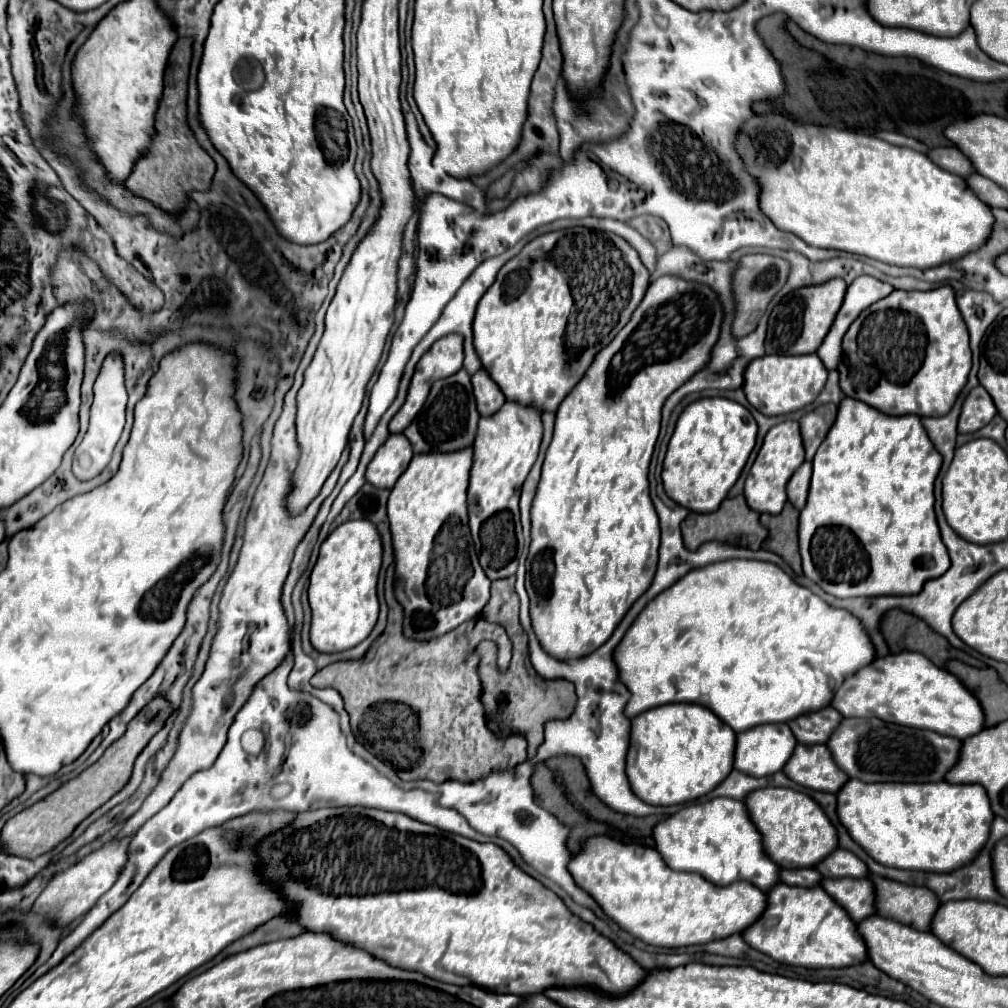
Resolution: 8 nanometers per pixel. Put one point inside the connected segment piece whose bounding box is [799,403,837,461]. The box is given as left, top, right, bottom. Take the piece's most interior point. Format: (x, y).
(814, 426)

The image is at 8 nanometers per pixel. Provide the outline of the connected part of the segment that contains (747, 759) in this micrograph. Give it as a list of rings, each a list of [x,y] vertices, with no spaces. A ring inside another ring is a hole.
[[[771,723],[769,727],[737,733],[733,767],[753,777],[773,775],[783,769],[795,745],[797,741],[785,723]]]

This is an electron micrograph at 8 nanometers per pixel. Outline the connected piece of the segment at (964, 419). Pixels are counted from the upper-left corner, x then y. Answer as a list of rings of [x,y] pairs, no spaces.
[[[979,385],[971,389],[967,395],[961,417],[959,417],[959,433],[975,433],[977,429],[985,427],[985,423],[991,423],[991,419],[997,415],[995,403],[991,401],[991,395]]]

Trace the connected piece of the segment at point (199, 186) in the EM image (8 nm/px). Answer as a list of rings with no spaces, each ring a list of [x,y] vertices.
[[[181,37],[173,45],[165,69],[165,91],[155,115],[155,135],[151,139],[149,149],[137,159],[129,179],[125,181],[127,189],[135,191],[141,197],[147,197],[155,205],[161,205],[161,209],[171,213],[179,213],[185,207],[187,193],[207,191],[215,173],[215,161],[197,143],[187,123],[187,77],[191,53],[193,53],[191,37]]]

